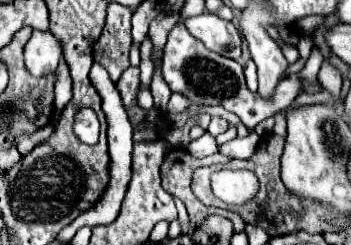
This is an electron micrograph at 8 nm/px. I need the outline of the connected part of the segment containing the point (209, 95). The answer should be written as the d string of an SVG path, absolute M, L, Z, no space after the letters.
M178 22L170 30L162 60L164 60L164 80L172 92L186 96L196 106L222 106L228 112L234 112L240 116L240 120L246 124L248 130L254 130L254 126L260 124L262 120L274 116L282 108L288 108L294 102L294 98L304 92L304 88L316 86L318 72L324 62L322 54L318 50L312 50L306 66L298 74L286 76L280 82L274 96L270 100L264 100L264 98L260 98L260 94L252 94L248 90L246 78L244 78L244 68L236 60L224 58L224 56L208 50L206 46L202 46L202 42L198 42L196 38L192 38L192 34L188 34L188 30L182 22Z

